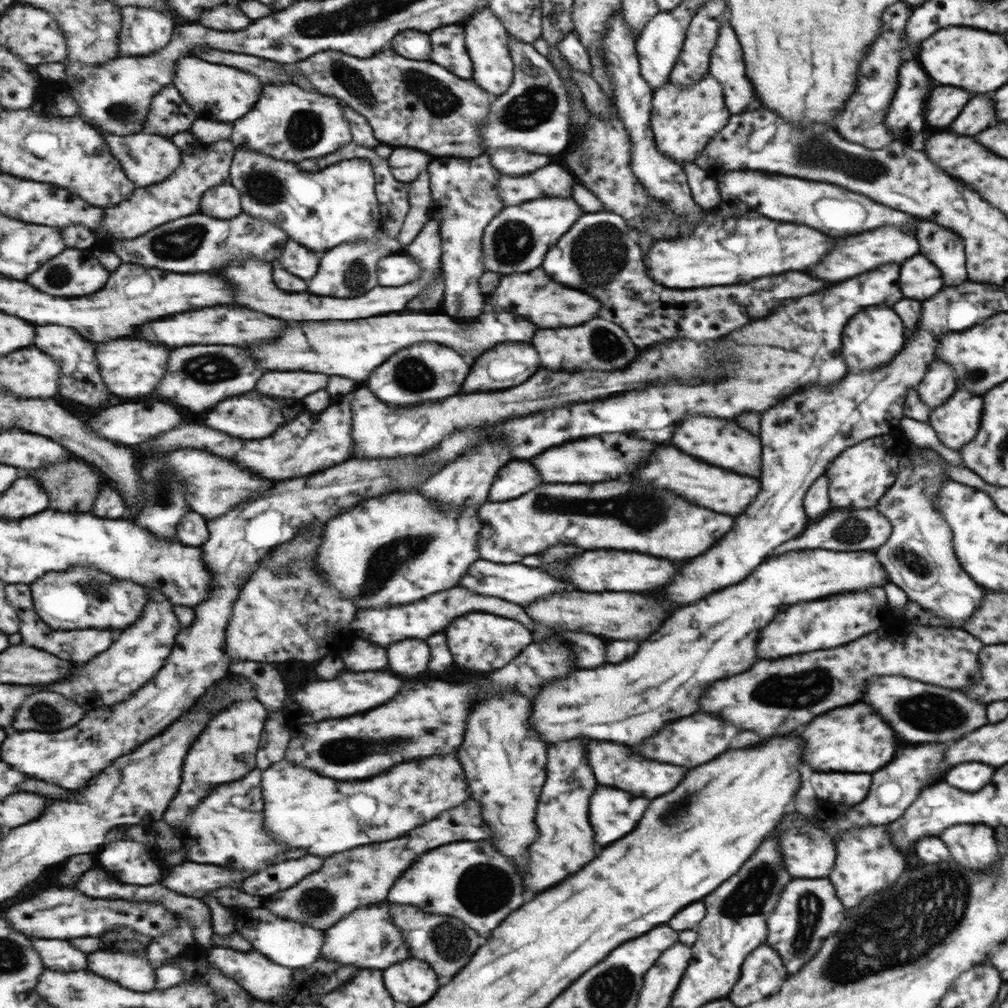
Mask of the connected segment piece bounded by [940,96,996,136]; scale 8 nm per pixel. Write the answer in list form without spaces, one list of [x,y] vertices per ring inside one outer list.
[[[975,96],[969,100],[969,104],[965,106],[965,112],[961,112],[961,116],[957,116],[957,120],[953,124],[949,123],[949,128],[941,128],[942,132],[958,134],[959,136],[973,136],[985,130],[985,126],[992,126],[991,122],[996,116],[994,108],[991,106],[991,96]]]

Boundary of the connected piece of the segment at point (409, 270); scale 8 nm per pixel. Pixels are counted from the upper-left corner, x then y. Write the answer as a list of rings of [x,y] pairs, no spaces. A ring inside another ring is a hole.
[[[404,253],[387,256],[381,259],[379,280],[381,286],[403,286],[415,282],[421,276],[421,265],[412,257]]]

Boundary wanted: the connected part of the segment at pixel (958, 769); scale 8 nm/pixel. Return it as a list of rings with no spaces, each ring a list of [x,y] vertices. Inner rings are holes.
[[[979,762],[957,764],[945,772],[943,782],[951,784],[953,788],[959,788],[963,792],[977,792],[991,782],[993,771],[995,771],[995,767]]]

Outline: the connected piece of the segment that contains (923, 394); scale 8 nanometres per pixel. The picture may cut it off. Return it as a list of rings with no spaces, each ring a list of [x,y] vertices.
[[[937,358],[928,364],[927,372],[916,386],[916,393],[925,406],[933,409],[949,399],[956,389],[952,370]]]

